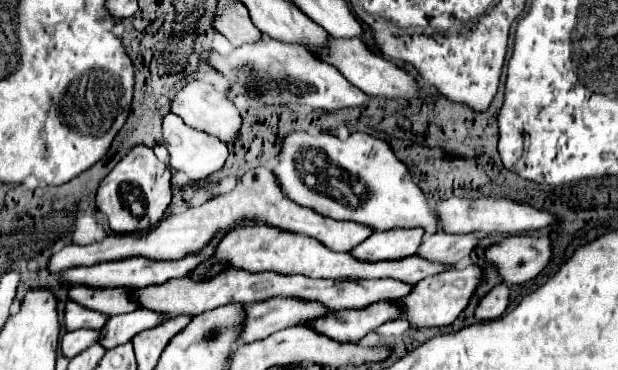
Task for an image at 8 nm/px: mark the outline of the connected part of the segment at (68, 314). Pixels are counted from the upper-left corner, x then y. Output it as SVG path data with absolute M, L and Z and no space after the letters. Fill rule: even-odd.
M67 302L65 304L65 328L67 330L79 330L79 328L93 328L93 330L101 330L103 324L107 322L109 316L101 314L101 312L93 312L87 310L83 306L79 306L77 302Z

